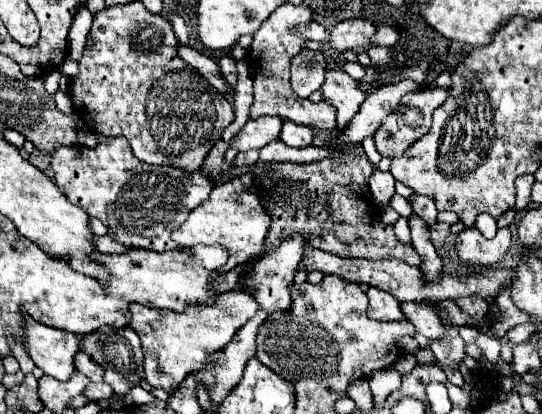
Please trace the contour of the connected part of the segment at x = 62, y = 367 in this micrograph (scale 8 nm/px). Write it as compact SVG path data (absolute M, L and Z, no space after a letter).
M20 308L24 318L22 336L26 338L24 346L32 362L46 374L59 381L66 381L74 374L74 354L78 352L78 334L70 334L66 330L54 330L50 326L42 326L30 314Z

